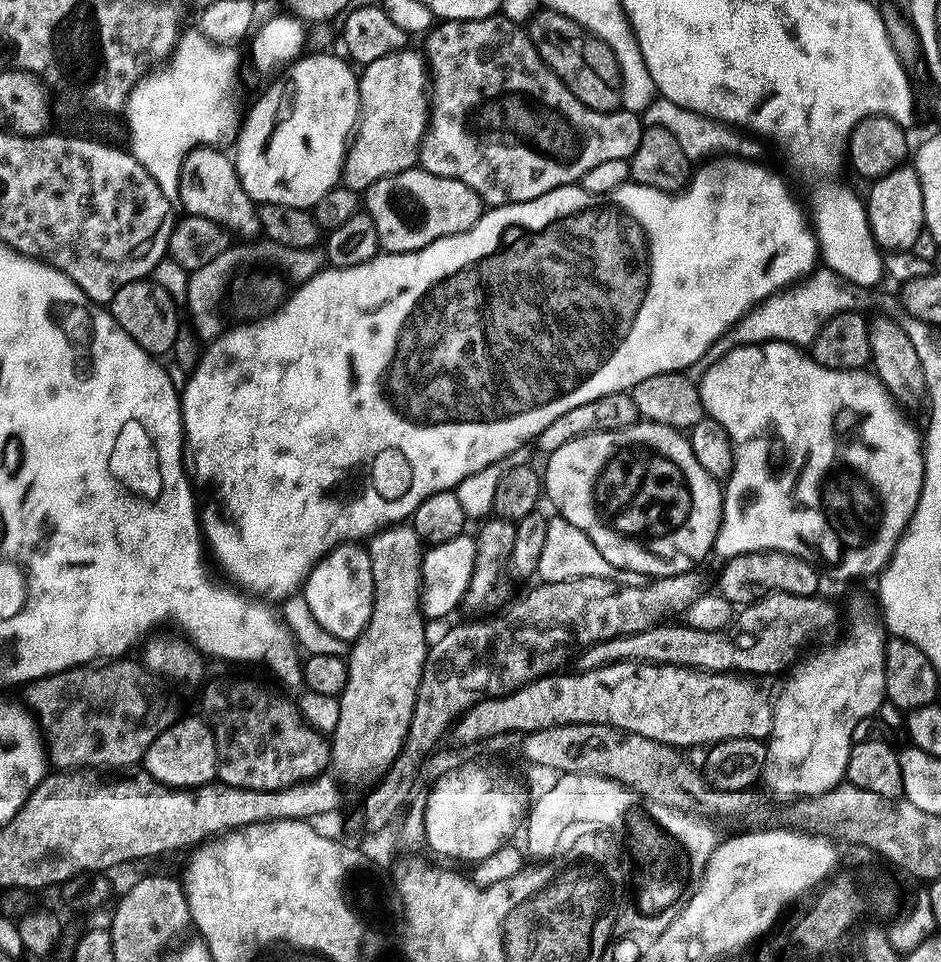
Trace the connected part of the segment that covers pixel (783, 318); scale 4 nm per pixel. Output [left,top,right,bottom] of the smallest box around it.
[707,267,872,360]

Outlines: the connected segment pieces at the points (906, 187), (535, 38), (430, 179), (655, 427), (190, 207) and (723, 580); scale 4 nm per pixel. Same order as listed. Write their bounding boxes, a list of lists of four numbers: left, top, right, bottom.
[[866,166,925,253],[526,10,620,112],[363,166,482,252],[542,422,724,578],[180,146,260,236],[718,552,821,606]]

